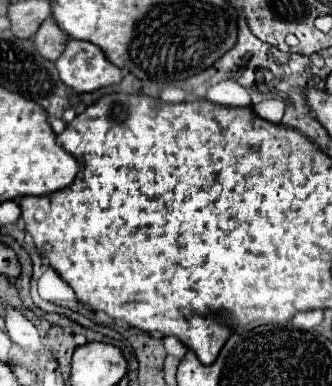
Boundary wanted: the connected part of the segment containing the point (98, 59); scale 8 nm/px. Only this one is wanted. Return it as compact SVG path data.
M69 41L55 61L61 81L75 93L91 93L121 83L121 69L109 63L103 51L89 41Z

